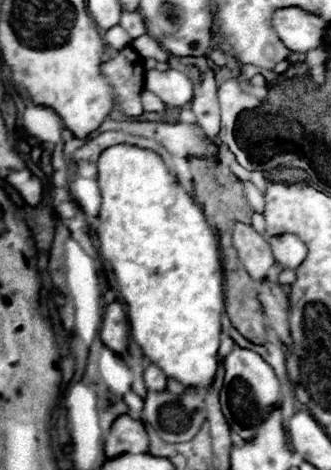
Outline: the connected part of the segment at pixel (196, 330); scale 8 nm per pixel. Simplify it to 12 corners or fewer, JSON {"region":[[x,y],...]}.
{"region":[[99,157],[99,251],[133,341],[183,387],[219,367],[223,269],[161,157]]}

